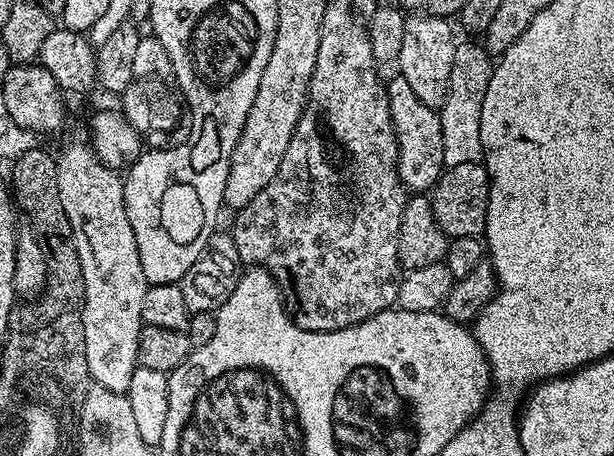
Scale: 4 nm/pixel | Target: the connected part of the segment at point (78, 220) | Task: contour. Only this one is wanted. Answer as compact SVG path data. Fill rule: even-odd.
M90 144L71 145L57 157L57 191L61 191L61 207L69 215L81 259L85 283L85 360L89 362L89 375L94 384L126 394L139 365L139 337L144 327L141 302L148 284L145 271L141 271L141 255L137 255L137 239L133 239L133 227L129 227L129 215L125 215L123 177L103 165Z

